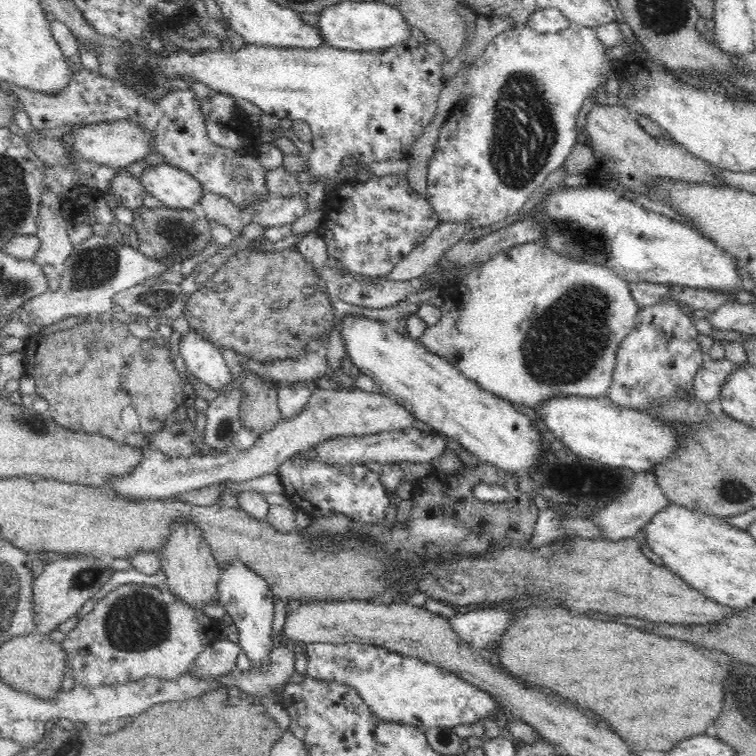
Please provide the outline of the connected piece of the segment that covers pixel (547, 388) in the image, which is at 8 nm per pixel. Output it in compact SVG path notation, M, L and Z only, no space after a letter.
M537 241L511 246L509 249L500 252L500 254L492 256L480 268L473 269L460 280L455 278L451 283L447 283L447 285L442 287L442 297L444 299L444 302L440 306L442 316L436 326L428 326L424 334L418 338L418 341L424 347L432 351L432 353L436 353L436 355L448 360L466 378L480 385L480 388L499 396L501 399L506 399L527 411L536 408L548 397L556 395L588 398L598 398L606 395L612 382L618 348L620 348L620 344L622 344L625 336L628 336L628 333L633 329L636 315L640 309L634 297L632 297L628 281L620 278L607 266L580 262L573 258L564 258L556 254L550 247Z

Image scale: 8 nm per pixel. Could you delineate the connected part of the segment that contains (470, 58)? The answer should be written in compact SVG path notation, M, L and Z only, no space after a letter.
M480 17L477 20L477 30L475 31L474 41L466 49L466 54L462 57L466 66L473 64L473 62L482 57L482 54L488 48L488 44L498 36L502 34L504 30L510 30L514 28L514 21L510 17Z

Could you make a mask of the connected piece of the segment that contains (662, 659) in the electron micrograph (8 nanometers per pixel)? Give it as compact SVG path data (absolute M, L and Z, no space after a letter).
M521 603L519 607L516 606L513 623L490 647L496 662L518 680L544 686L558 696L602 716L602 720L631 744L634 751L670 751L674 744L684 738L704 734L704 730L712 726L722 710L724 680L731 676L732 662L738 663L738 660L721 650L698 648L686 641L662 638L618 622L592 620L587 614L572 613L552 604Z

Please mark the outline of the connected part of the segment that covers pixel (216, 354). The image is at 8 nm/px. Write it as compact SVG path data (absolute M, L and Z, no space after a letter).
M195 330L181 336L178 350L188 372L193 373L193 376L204 384L210 385L218 394L221 394L226 384L234 380L222 357L222 352Z

